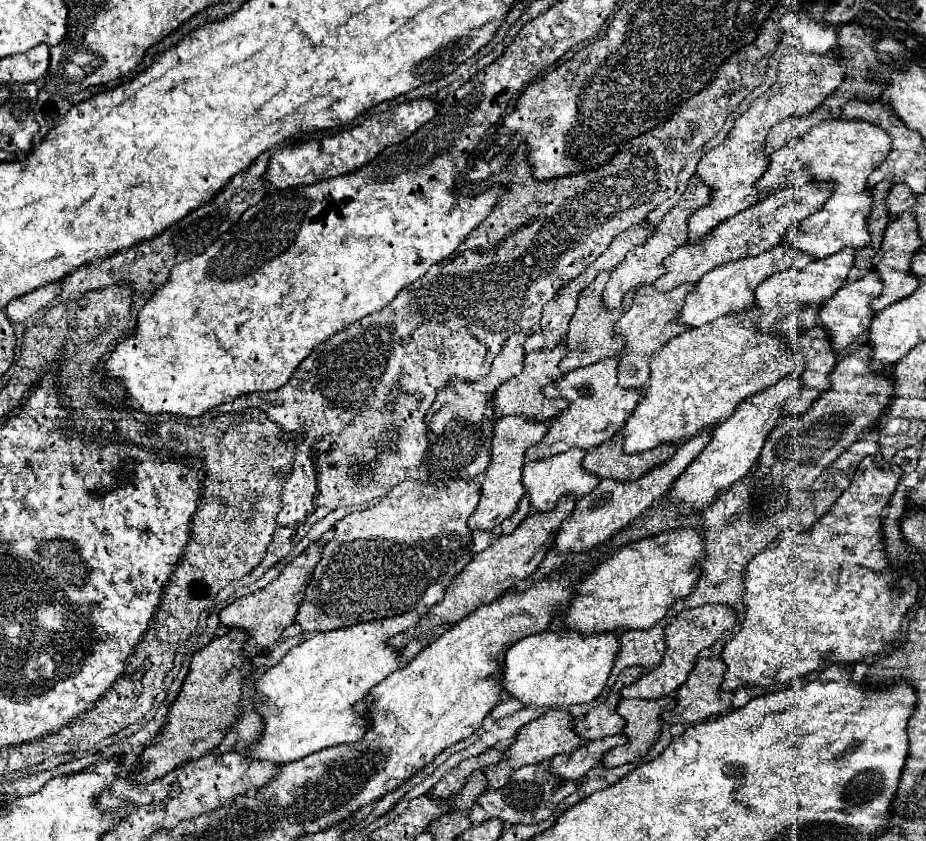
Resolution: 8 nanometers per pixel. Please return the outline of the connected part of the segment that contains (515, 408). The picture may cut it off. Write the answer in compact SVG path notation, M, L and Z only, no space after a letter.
M559 344L555 346L553 350L537 350L537 352L531 352L525 356L525 362L523 362L523 370L521 374L517 374L515 378L511 378L509 382L505 382L503 386L499 386L493 394L493 420L499 420L503 416L527 416L529 420L537 420L537 422L545 422L545 420L551 420L559 410L561 406L555 402L555 400L547 400L543 398L541 394L541 388L559 380L563 374L559 372L559 360L567 354L567 346L565 344Z

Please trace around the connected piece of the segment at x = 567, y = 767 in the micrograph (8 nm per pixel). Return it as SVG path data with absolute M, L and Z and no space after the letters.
M617 734L617 736L607 736L607 738L601 738L601 740L595 740L595 742L589 742L579 746L577 750L573 750L571 754L561 754L561 756L555 756L551 762L549 762L549 772L555 774L555 776L561 776L561 778L567 778L567 780L581 780L589 768L597 766L599 760L603 758L603 754L609 750L609 748L615 748L615 746L621 746L627 742L627 736L625 734Z

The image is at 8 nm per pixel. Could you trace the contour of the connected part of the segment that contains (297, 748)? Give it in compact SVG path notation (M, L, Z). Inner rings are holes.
M407 612L401 616L385 618L385 620L373 620L365 624L355 624L349 628L333 630L327 634L315 634L307 638L305 642L291 648L277 666L263 672L263 676L253 684L257 702L255 712L263 720L263 730L259 738L249 746L249 758L255 760L269 760L275 764L289 764L295 760L301 760L313 752L319 752L323 748L339 746L339 744L353 744L359 742L365 734L367 720L359 718L351 708L357 700L361 700L375 684L379 684L383 678L387 678L391 672L399 668L399 652L387 648L387 640L395 634L405 632L407 628L415 626L419 622L419 612Z

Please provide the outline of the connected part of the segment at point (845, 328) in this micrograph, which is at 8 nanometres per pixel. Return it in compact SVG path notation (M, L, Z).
M867 274L863 278L859 278L853 284L845 284L833 298L829 298L823 306L823 310L819 312L821 318L821 326L827 330L831 348L835 352L843 352L845 348L849 348L871 324L873 318L873 310L871 310L871 300L877 298L881 294L881 282L877 274Z

